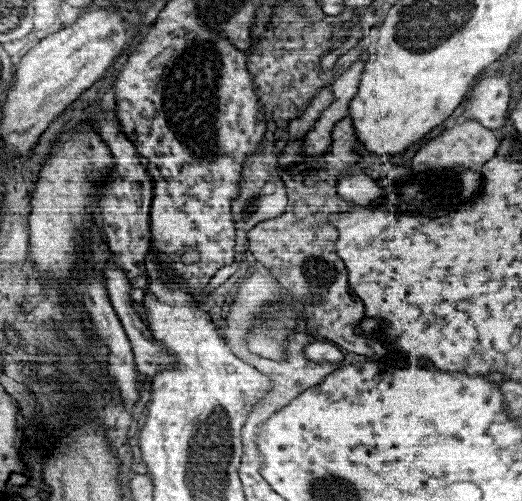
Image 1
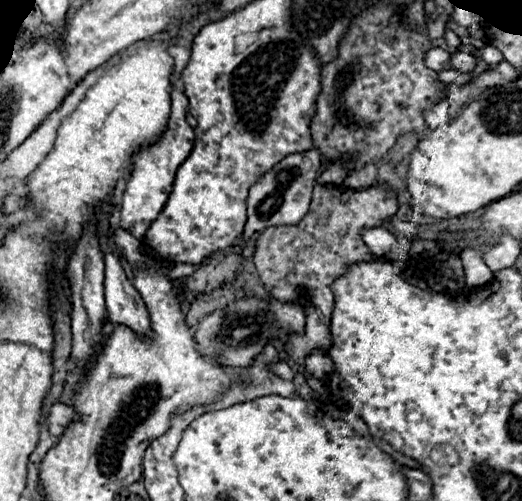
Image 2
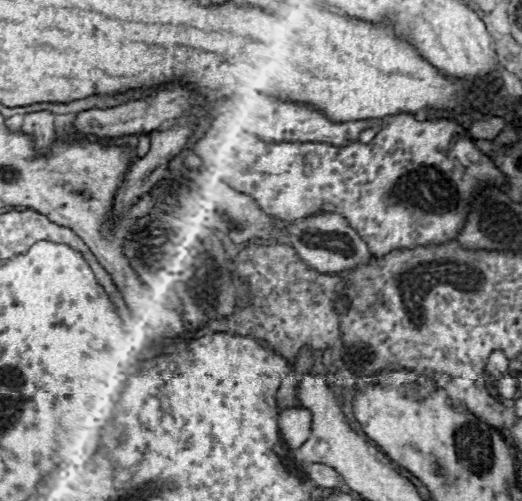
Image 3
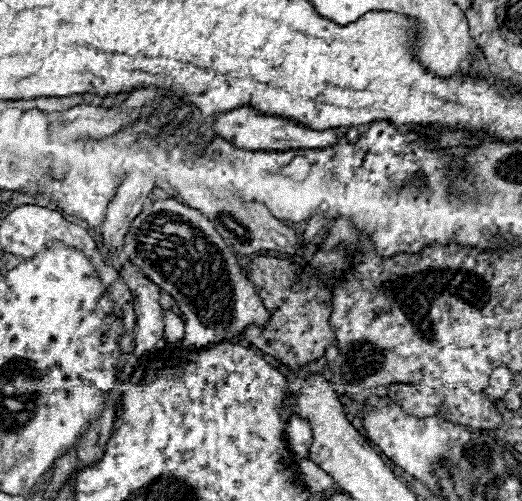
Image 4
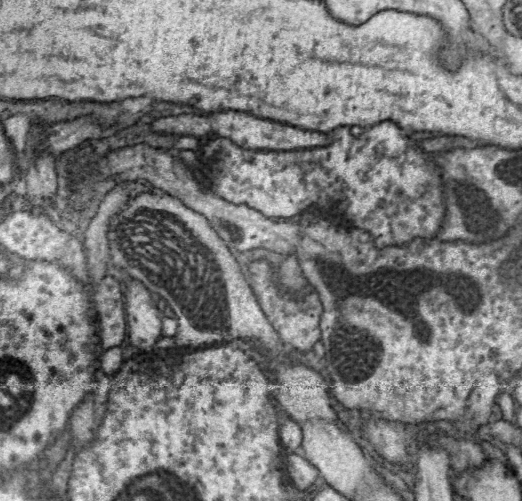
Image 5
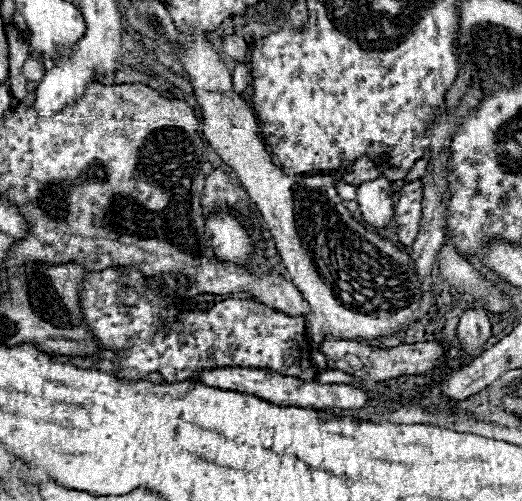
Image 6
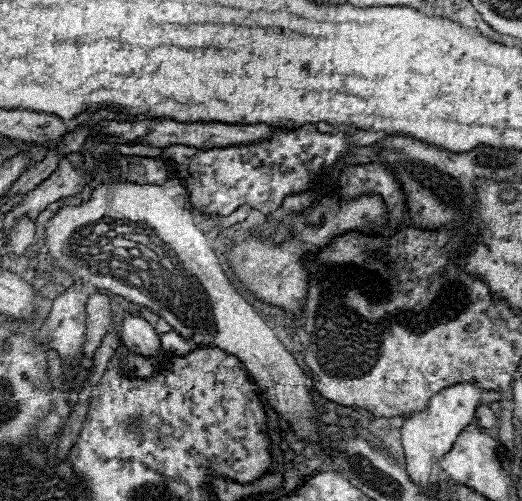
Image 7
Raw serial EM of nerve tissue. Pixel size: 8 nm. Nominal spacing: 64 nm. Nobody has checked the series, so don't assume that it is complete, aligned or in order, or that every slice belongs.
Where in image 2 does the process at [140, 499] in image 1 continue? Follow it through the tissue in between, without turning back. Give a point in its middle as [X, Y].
[62, 414]

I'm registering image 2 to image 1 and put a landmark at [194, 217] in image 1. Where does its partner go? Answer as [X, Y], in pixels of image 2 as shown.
[214, 192]

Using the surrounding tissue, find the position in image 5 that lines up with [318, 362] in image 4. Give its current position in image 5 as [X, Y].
[310, 361]

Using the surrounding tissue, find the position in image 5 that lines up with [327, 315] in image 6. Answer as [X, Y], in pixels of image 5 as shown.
[186, 206]

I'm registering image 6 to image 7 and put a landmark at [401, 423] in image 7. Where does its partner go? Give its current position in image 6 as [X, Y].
[122, 77]

